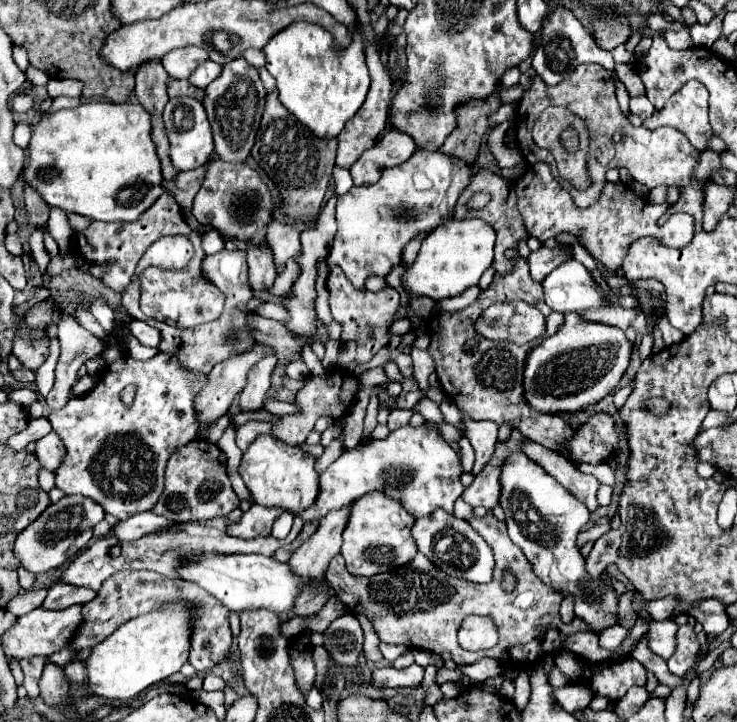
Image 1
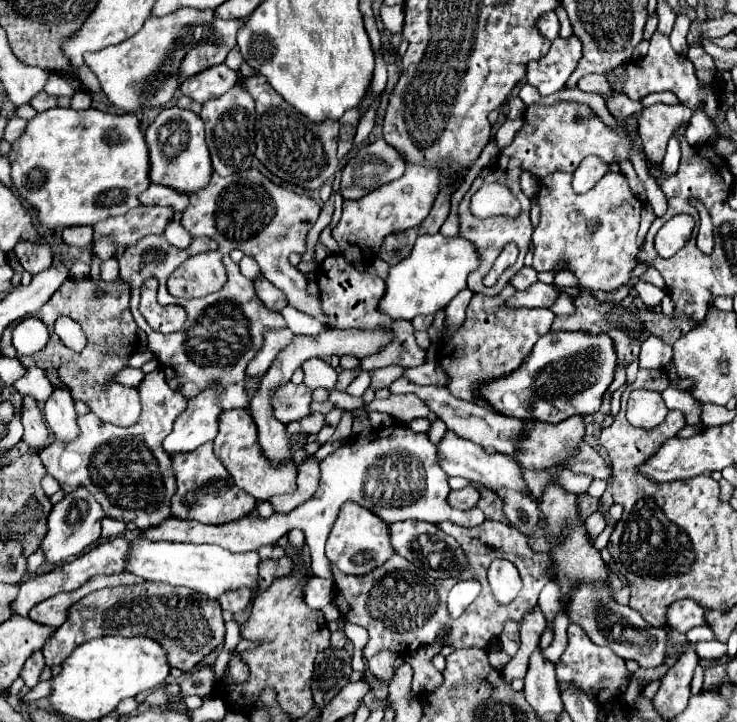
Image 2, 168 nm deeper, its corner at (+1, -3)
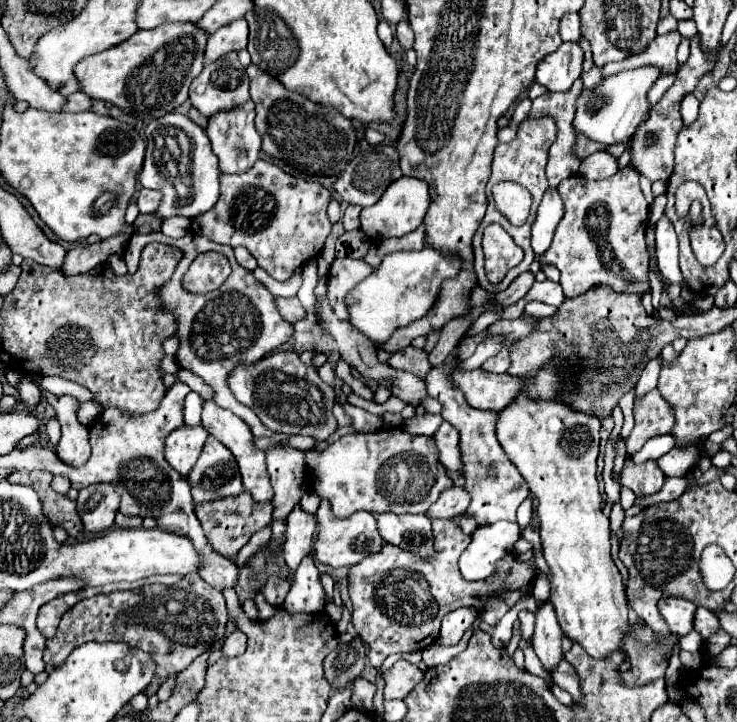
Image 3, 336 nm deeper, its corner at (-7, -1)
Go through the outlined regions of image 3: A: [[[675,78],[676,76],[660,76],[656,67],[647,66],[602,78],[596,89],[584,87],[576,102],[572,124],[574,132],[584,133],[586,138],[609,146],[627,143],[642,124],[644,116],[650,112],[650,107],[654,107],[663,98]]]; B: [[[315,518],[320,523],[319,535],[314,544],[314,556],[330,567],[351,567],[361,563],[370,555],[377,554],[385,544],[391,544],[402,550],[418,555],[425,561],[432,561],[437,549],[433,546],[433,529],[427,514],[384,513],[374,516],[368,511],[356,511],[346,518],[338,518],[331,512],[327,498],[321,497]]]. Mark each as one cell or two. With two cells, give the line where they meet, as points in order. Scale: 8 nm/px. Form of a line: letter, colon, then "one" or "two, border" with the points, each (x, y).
A: two, border (659, 75), (646, 92), (646, 100), (650, 106)
B: two, border (376, 516), (379, 534), (386, 543)

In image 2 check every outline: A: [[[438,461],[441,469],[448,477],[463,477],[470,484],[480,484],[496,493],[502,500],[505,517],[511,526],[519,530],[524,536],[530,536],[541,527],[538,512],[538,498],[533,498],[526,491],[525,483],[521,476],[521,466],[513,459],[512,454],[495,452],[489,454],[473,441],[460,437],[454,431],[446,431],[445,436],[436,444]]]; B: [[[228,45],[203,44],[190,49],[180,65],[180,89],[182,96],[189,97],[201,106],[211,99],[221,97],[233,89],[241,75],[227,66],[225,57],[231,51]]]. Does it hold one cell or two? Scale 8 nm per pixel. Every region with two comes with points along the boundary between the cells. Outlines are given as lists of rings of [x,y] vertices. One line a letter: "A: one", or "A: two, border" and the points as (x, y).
A: one
B: two, border (223, 62), (208, 66), (180, 82)

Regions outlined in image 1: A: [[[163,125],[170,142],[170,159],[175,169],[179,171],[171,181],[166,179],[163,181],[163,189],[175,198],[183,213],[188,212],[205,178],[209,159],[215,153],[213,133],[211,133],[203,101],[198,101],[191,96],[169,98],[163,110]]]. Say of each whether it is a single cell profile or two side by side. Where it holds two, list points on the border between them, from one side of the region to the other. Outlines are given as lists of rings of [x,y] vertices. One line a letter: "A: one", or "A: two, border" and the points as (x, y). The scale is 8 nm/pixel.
A: two, border (208, 162), (206, 161), (196, 168), (179, 171)

